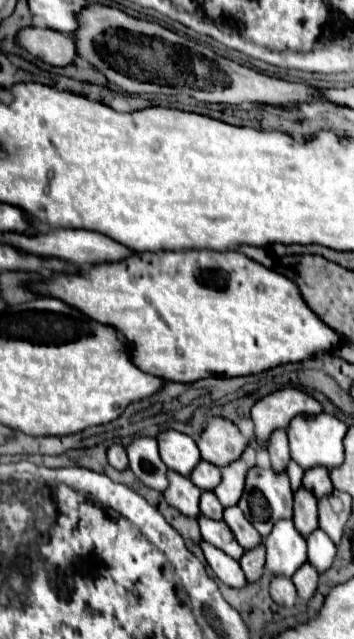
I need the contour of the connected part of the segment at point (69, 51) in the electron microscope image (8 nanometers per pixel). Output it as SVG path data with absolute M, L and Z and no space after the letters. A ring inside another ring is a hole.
M22 28L16 36L20 48L28 54L52 64L52 66L68 66L74 60L74 42L70 34L62 34L50 28Z

